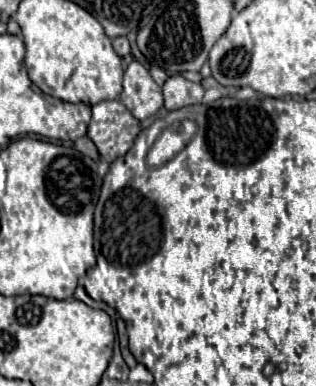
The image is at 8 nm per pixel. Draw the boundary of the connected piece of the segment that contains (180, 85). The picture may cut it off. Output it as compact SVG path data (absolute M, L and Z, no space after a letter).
M171 75L163 85L167 111L175 111L185 105L201 103L203 93L205 93L205 89L201 87L201 83L191 83L183 75Z

